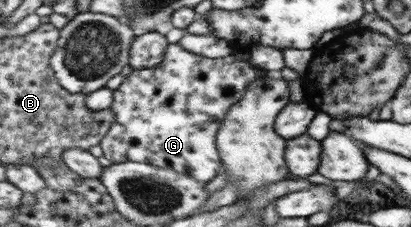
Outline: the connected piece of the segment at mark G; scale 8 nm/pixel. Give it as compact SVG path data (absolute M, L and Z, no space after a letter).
M178 42L169 44L165 59L159 68L135 69L126 76L116 90L112 104L116 125L101 142L105 158L113 164L124 162L148 163L164 169L174 169L180 174L190 174L200 182L209 183L223 169L217 137L227 114L245 96L251 82L258 74L248 61L231 54L226 58L206 58L194 54Z

